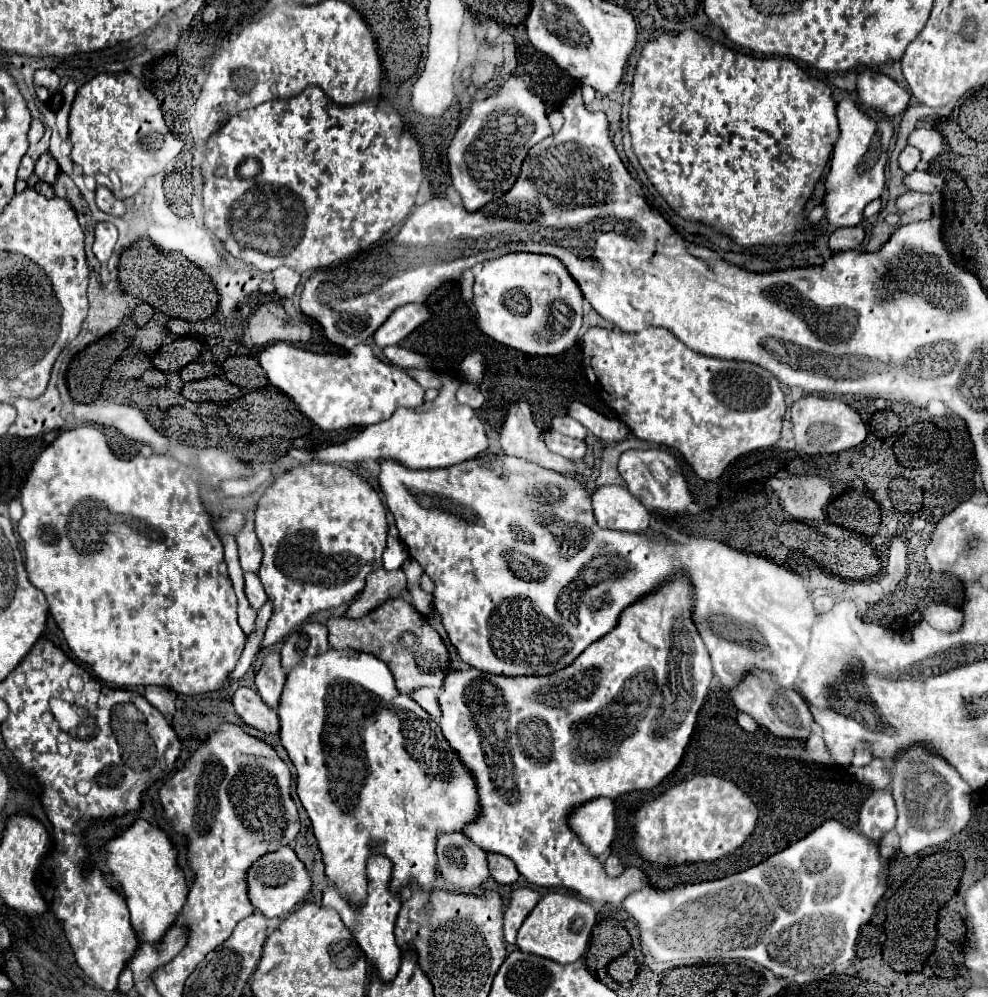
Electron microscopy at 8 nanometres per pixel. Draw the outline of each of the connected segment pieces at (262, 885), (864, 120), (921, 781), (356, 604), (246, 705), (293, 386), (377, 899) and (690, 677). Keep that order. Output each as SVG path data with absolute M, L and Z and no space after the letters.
M279 847L257 859L247 871L247 893L251 905L265 917L287 917L291 909L307 895L311 879L305 871L305 865L297 859L291 847Z
M843 99L837 105L839 119L839 141L833 149L831 171L827 175L827 221L835 227L855 227L863 221L863 209L867 203L881 197L885 189L885 163L887 149L893 137L893 123L889 117L871 117L863 113L851 99Z
M915 745L899 755L893 773L887 773L883 769L883 763L879 759L873 759L869 767L851 767L851 775L871 789L891 789L899 813L895 825L895 831L901 837L899 851L905 857L913 857L927 847L947 841L951 835L959 833L971 819L971 787L959 777L959 773L955 773L955 769L951 769L951 765L947 767L941 757L935 757L921 745Z
M377 569L367 577L361 595L349 605L345 615L351 619L359 619L367 615L371 609L379 607L385 599L397 597L401 591L407 591L407 581L401 579L401 569L397 571Z
M239 687L233 695L233 707L245 725L249 725L265 735L279 733L279 719L277 719L275 709L265 705L263 699L253 689Z
M273 343L259 353L259 363L275 389L289 395L309 419L329 431L385 421L397 407L419 407L425 395L425 389L417 381L403 369L379 361L365 343L355 345L345 357L317 355L291 343Z
M373 853L367 857L367 901L363 903L363 907L359 907L359 909L351 907L347 903L347 899L343 899L333 885L329 885L323 893L323 905L335 909L341 915L345 927L357 939L361 949L367 953L369 969L373 969L373 973L379 977L379 981L393 981L393 977L401 965L401 951L397 945L393 945L393 941L395 941L393 939L393 923L401 909L401 895L391 893L389 883L391 883L391 861L385 855Z
M677 577L671 579L669 583L665 583L661 589L657 589L651 595L645 595L643 599L639 599L637 603L629 605L623 613L621 619L617 623L617 627L607 633L605 637L601 637L599 641L595 641L593 645L589 645L569 667L551 673L551 675L525 675L525 677L505 677L505 675L493 675L493 673L485 673L479 669L459 669L453 673L445 675L443 681L443 689L439 693L439 709L441 709L441 717L439 717L439 727L447 739L447 743L451 745L451 749L455 749L455 753L459 755L459 761L467 767L467 771L471 773L471 777L475 779L477 785L477 797L479 797L479 817L471 823L465 825L463 833L477 843L481 849L485 851L493 851L493 853L501 853L505 857L509 857L515 865L517 871L525 877L527 883L531 885L539 885L539 887L567 887L577 891L579 895L583 895L589 901L599 901L599 903L611 903L615 907L621 905L621 901L627 897L627 893L633 893L641 887L647 887L647 877L645 873L636 867L627 867L624 872L617 877L611 879L607 877L599 857L591 855L589 849L579 843L577 835L571 831L569 827L569 815L575 807L593 801L597 797L609 797L615 799L619 795L631 793L631 791L645 791L645 789L653 789L655 785L659 785L681 761L683 751L689 743L689 737L693 733L695 721L697 721L697 713L707 697L709 691L709 683L711 683L711 659L707 657L707 649L695 629L695 623L691 619L691 585L685 577Z

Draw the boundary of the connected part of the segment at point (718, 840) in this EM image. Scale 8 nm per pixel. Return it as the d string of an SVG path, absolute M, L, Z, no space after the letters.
M697 775L645 803L635 813L635 849L655 865L715 861L745 843L755 829L757 817L755 803L737 785L715 775Z

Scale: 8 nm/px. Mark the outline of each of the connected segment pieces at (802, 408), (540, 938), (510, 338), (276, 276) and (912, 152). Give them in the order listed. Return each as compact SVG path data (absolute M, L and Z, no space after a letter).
M817 395L801 397L791 405L791 423L793 423L797 449L809 455L839 453L857 447L867 437L867 427L859 417L859 413L835 397L817 397Z
M547 893L523 921L517 933L517 947L523 953L533 953L551 959L555 963L567 965L581 959L587 953L591 929L595 923L597 923L597 913L587 901L563 893Z
M513 253L485 261L483 269L479 269L475 275L472 303L479 331L483 331L497 343L523 351L527 355L559 355L577 341L577 333L581 329L583 295L579 293L573 277L565 271L565 265L551 255Z
M279 267L273 271L273 281L281 297L291 297L299 285L299 273L289 267Z
M907 145L905 151L899 155L899 165L901 165L901 169L903 169L905 173L913 173L915 167L917 167L917 163L919 163L919 159L921 159L919 149Z

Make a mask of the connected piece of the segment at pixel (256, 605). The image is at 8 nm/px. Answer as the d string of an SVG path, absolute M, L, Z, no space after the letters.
M243 573L243 577L245 577L245 595L249 599L249 605L255 611L259 611L261 605L267 601L267 593L261 585L261 579L257 573Z

